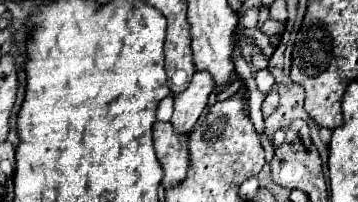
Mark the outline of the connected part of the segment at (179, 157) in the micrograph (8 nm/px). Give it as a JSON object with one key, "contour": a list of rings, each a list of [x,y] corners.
{"contour":[[[170,122],[154,124],[154,148],[164,170],[162,186],[180,184],[188,172],[188,136],[174,132]]]}

